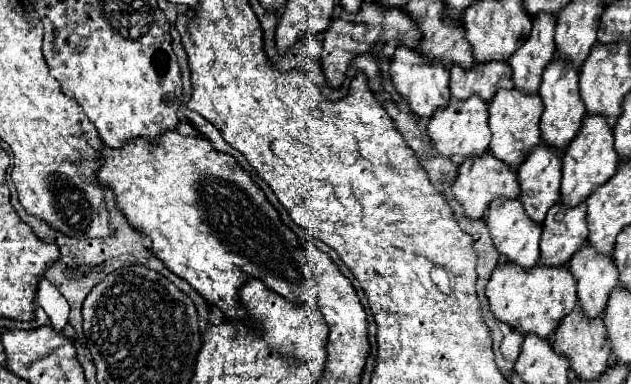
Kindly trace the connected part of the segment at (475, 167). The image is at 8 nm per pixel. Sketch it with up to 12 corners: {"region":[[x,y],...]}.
{"region":[[492,151],[460,165],[452,193],[470,219],[518,197],[516,171]]}

